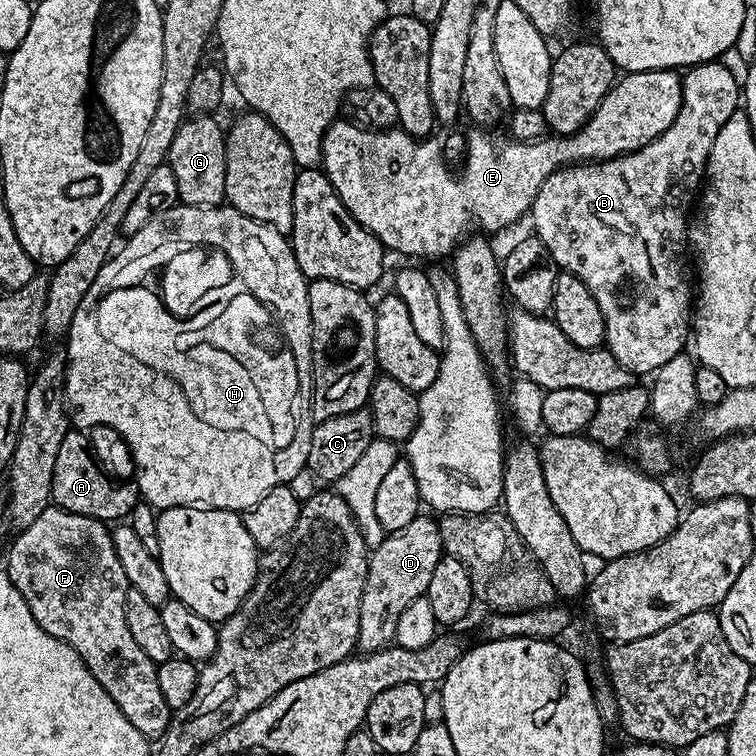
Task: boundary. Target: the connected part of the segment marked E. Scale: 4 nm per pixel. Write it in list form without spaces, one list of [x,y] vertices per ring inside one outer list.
[[[670,68],[626,72],[612,85],[606,98],[602,98],[598,110],[594,110],[590,119],[571,136],[549,134],[542,140],[531,140],[525,144],[507,142],[496,145],[495,138],[488,133],[491,131],[472,130],[476,132],[466,136],[466,151],[462,157],[464,169],[460,176],[455,176],[447,168],[449,165],[442,144],[440,148],[436,138],[417,138],[399,127],[369,130],[359,123],[351,124],[345,118],[340,118],[324,132],[320,147],[322,171],[334,186],[338,198],[342,198],[346,210],[350,210],[350,214],[367,232],[373,232],[385,249],[392,251],[393,248],[404,256],[448,258],[473,229],[484,234],[500,232],[518,223],[523,216],[525,219],[531,213],[538,190],[542,190],[542,182],[546,182],[546,178],[550,178],[550,174],[559,168],[567,168],[569,164],[613,160],[616,156],[636,152],[654,142],[654,138],[658,138],[658,134],[665,132],[670,122],[678,118],[683,89],[681,73]]]

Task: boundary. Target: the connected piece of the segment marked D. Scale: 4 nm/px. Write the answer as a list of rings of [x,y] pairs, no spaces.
[[[427,514],[416,516],[414,522],[402,526],[402,530],[387,533],[381,544],[371,549],[366,587],[362,589],[362,607],[358,613],[356,646],[361,653],[377,652],[395,641],[398,617],[410,602],[427,593],[434,566],[438,566],[443,552],[439,523]]]

